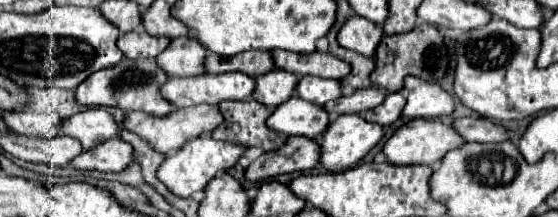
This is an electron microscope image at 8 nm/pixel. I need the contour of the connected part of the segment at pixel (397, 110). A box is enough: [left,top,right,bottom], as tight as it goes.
[363,92,407,126]

